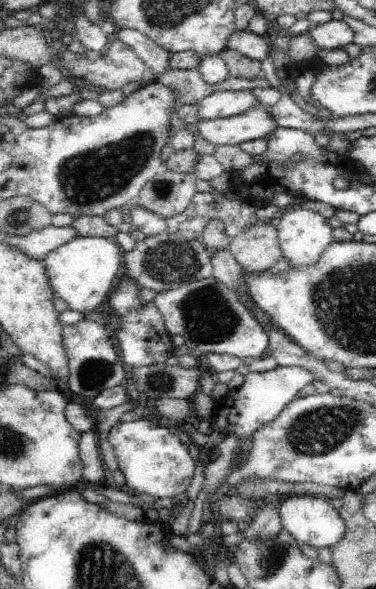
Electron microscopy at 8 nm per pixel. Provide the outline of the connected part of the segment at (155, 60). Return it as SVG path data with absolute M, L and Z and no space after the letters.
M119 28L113 35L114 39L126 42L138 54L138 57L153 71L152 81L159 81L162 73L170 70L170 50L162 49L146 34L135 29Z

